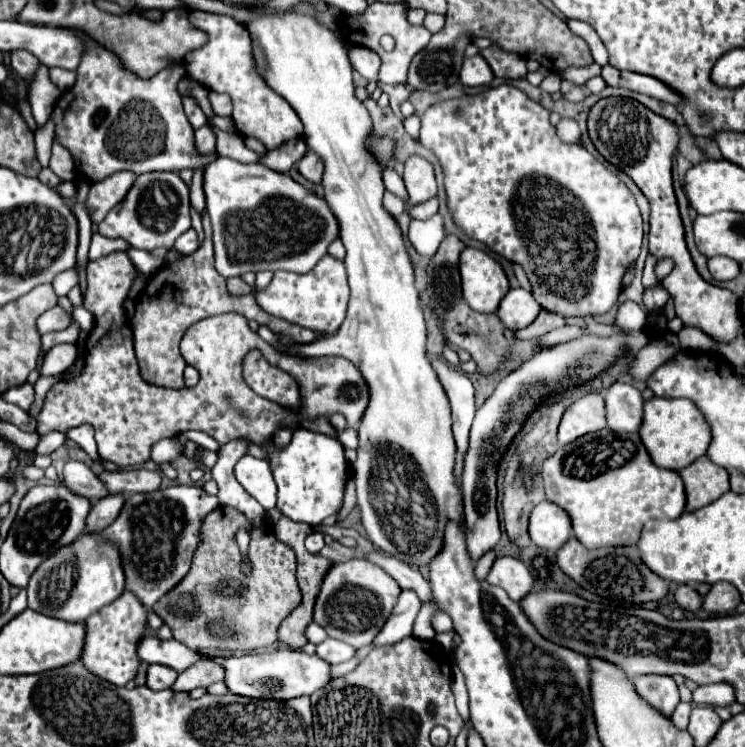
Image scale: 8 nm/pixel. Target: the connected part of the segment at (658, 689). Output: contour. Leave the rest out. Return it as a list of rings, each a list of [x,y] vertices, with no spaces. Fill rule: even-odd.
[[[637,676],[633,678],[635,692],[665,718],[673,716],[679,704],[679,690],[671,676]]]

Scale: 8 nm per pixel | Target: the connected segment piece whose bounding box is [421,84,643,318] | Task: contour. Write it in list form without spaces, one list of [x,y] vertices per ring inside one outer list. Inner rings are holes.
[[[501,84],[495,88],[487,88],[479,94],[465,94],[459,98],[443,100],[427,108],[427,112],[421,116],[421,144],[431,150],[441,168],[443,168],[443,182],[445,182],[445,194],[447,194],[447,208],[453,218],[453,222],[465,232],[465,236],[479,240],[487,244],[493,252],[501,254],[509,262],[517,262],[523,266],[527,272],[533,298],[539,302],[543,310],[549,310],[553,314],[559,314],[563,318],[573,318],[573,316],[595,316],[595,314],[607,314],[621,292],[621,278],[627,270],[627,266],[639,256],[641,250],[641,240],[643,240],[643,222],[639,208],[635,204],[635,198],[631,190],[611,172],[607,170],[593,154],[589,154],[581,144],[565,144],[559,140],[555,126],[549,122],[549,110],[543,108],[539,102],[531,100],[527,94],[523,94],[519,88]],[[569,282],[575,288],[575,298],[569,298]]]

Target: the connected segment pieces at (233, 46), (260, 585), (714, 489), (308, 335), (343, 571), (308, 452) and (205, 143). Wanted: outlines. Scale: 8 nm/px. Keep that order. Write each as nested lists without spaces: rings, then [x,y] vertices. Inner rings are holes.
[[[203,10],[189,12],[189,20],[195,28],[205,30],[209,34],[209,42],[185,56],[185,66],[191,78],[205,84],[207,88],[215,88],[217,92],[227,92],[233,100],[233,120],[237,126],[237,132],[241,136],[257,138],[265,144],[267,150],[279,148],[283,142],[301,138],[303,126],[297,118],[295,110],[281,98],[277,92],[273,92],[267,82],[251,68],[251,56],[253,46],[249,40],[249,34],[243,24],[237,24],[233,18],[225,14],[211,14]]]
[[[219,506],[201,524],[201,544],[195,550],[191,568],[187,576],[161,600],[155,602],[153,610],[163,618],[163,622],[173,630],[173,638],[189,646],[191,650],[263,650],[275,644],[277,628],[281,620],[301,602],[301,592],[295,582],[295,554],[283,542],[277,542],[269,524],[261,528],[251,528],[251,522],[233,508]],[[247,526],[251,534],[249,558],[253,562],[251,576],[239,574],[241,552],[235,540],[239,528]]]
[[[701,456],[687,468],[679,470],[679,476],[685,484],[687,504],[685,510],[693,512],[705,504],[717,500],[729,490],[729,474],[725,468],[715,466],[707,456]]]
[[[203,212],[202,225],[204,240],[199,250],[189,256],[177,258],[173,264],[161,266],[157,272],[153,272],[147,280],[147,286],[143,294],[135,300],[135,312],[131,316],[131,330],[135,334],[135,354],[141,368],[141,376],[149,380],[155,386],[167,386],[167,388],[183,388],[183,370],[185,360],[179,352],[179,342],[185,334],[185,330],[209,316],[235,312],[245,316],[247,320],[255,320],[257,324],[267,326],[271,332],[291,338],[295,344],[307,344],[317,338],[311,330],[305,330],[301,326],[293,326],[289,322],[281,322],[281,318],[269,318],[267,314],[259,310],[257,302],[253,302],[253,294],[249,296],[231,296],[225,288],[225,278],[221,278],[213,266],[213,239],[212,226],[209,222],[209,214]]]
[[[363,558],[335,562],[321,582],[313,610],[313,622],[325,628],[327,636],[343,640],[353,648],[369,646],[377,636],[377,630],[381,630],[391,610],[395,608],[399,594],[401,588],[397,582],[393,582],[393,578],[389,578],[389,574],[385,574],[379,566]]]
[[[297,428],[287,448],[277,450],[273,442],[265,444],[265,448],[271,456],[269,464],[273,470],[273,478],[279,486],[277,508],[281,508],[287,518],[295,522],[305,522],[309,526],[319,526],[325,518],[329,518],[343,506],[349,464],[343,456],[343,444],[335,436]]]
[[[209,126],[195,130],[195,150],[203,156],[215,152],[215,138],[213,138],[213,132],[209,130]]]

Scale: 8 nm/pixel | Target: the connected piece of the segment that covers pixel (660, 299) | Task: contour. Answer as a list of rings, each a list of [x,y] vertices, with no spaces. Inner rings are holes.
[[[655,286],[655,288],[647,288],[643,294],[643,306],[647,308],[647,312],[655,312],[659,308],[665,306],[665,302],[669,300],[669,294],[665,288]]]

